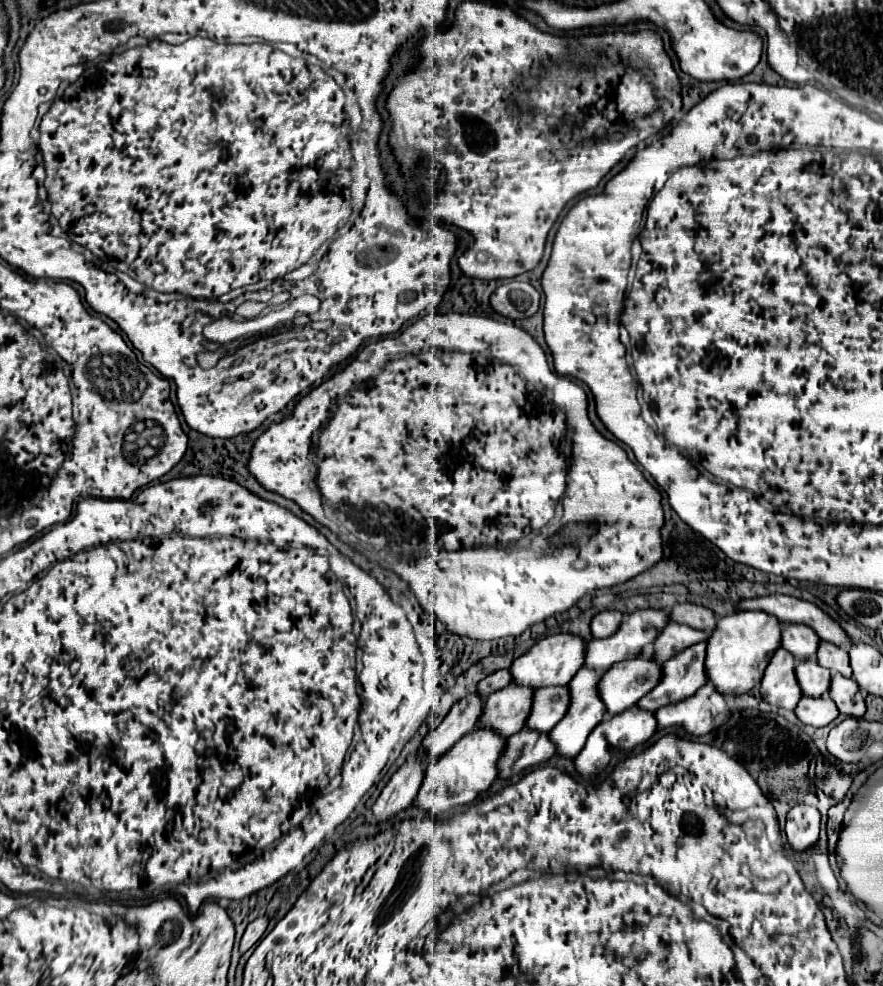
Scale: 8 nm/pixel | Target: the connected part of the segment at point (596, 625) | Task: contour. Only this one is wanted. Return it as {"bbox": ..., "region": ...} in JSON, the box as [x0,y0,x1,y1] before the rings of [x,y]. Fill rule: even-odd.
{"bbox":[591,610,623,638],"region":[[[603,610],[603,612],[595,614],[595,618],[593,618],[593,622],[591,622],[593,638],[611,636],[613,632],[617,632],[621,620],[623,620],[623,614],[621,614],[619,610]]]}

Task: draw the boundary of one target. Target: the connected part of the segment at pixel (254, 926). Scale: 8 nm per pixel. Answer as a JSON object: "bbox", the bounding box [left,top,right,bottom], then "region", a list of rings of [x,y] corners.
{"bbox":[239,916,269,952],"region":[[[261,916],[261,918],[255,918],[253,922],[249,922],[247,928],[245,928],[245,932],[243,932],[243,938],[241,938],[241,942],[239,942],[239,950],[245,952],[245,950],[249,950],[253,944],[257,944],[257,942],[261,940],[261,936],[265,934],[267,924],[269,924],[267,916]]]}

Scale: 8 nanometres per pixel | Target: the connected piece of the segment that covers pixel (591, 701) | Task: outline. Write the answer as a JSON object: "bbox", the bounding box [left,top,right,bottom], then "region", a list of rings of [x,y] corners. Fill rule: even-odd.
{"bbox":[549,668,607,758],"region":[[[583,668],[583,670],[569,682],[569,690],[571,690],[571,694],[573,694],[573,700],[571,700],[571,704],[569,704],[569,712],[567,712],[565,720],[561,720],[561,722],[549,732],[549,738],[551,738],[551,740],[555,742],[555,746],[557,746],[557,754],[567,756],[567,758],[575,758],[575,756],[583,750],[589,732],[593,732],[593,728],[605,720],[607,710],[605,710],[605,704],[603,704],[603,700],[601,700],[601,696],[599,696],[599,688],[597,688],[599,680],[601,680],[601,672],[597,672],[597,670],[593,670],[593,668]]]}

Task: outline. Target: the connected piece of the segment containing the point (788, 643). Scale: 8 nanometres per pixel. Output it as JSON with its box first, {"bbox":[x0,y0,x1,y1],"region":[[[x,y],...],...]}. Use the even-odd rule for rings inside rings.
{"bbox":[781,624,821,662],"region":[[[783,624],[781,646],[789,650],[799,662],[813,658],[817,654],[819,642],[821,638],[817,636],[817,632],[813,632],[813,628],[805,624]]]}

